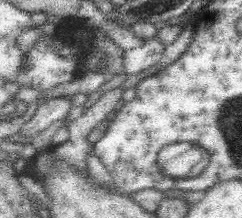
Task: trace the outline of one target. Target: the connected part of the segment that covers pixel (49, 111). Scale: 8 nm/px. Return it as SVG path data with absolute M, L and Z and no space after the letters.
M66 96L47 99L37 107L35 114L29 121L26 121L24 127L20 128L18 134L29 137L38 135L40 131L52 125L54 121L66 117L71 107L72 101Z

